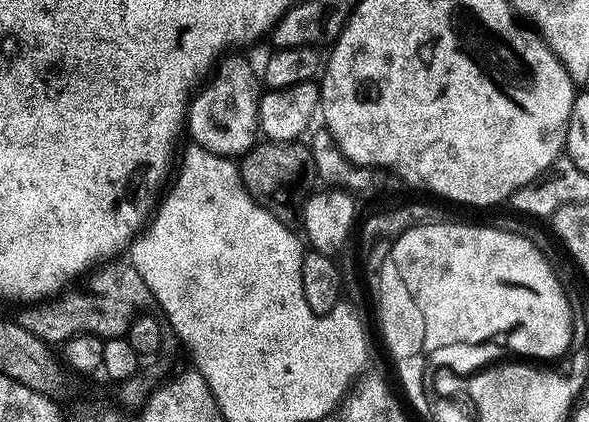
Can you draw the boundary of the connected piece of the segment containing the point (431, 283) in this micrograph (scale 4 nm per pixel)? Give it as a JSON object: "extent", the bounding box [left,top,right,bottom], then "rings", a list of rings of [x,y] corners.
{"extent":[392,222,573,362],"rings":[[[424,222],[407,228],[400,236],[394,237],[392,246],[406,284],[415,292],[415,300],[423,307],[428,343],[436,345],[443,341],[446,344],[457,340],[466,345],[480,340],[486,345],[488,340],[506,338],[509,346],[521,358],[551,362],[547,360],[558,361],[566,357],[567,347],[573,341],[571,306],[558,274],[552,270],[541,249],[517,233],[494,226],[478,228],[475,224],[439,223]]]}

